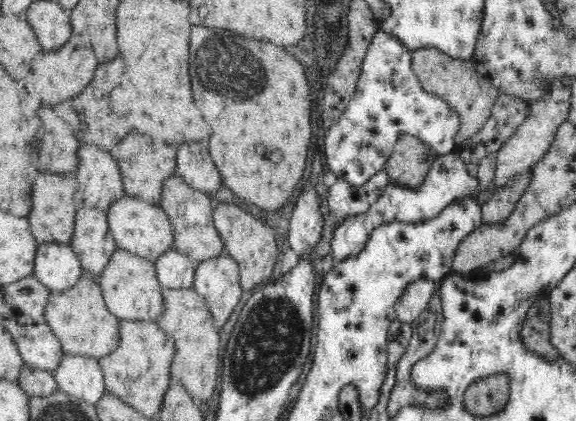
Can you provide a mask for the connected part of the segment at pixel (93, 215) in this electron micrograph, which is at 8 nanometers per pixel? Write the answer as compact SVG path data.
M96 208L77 209L70 245L85 274L97 278L118 249L108 227L107 212Z

